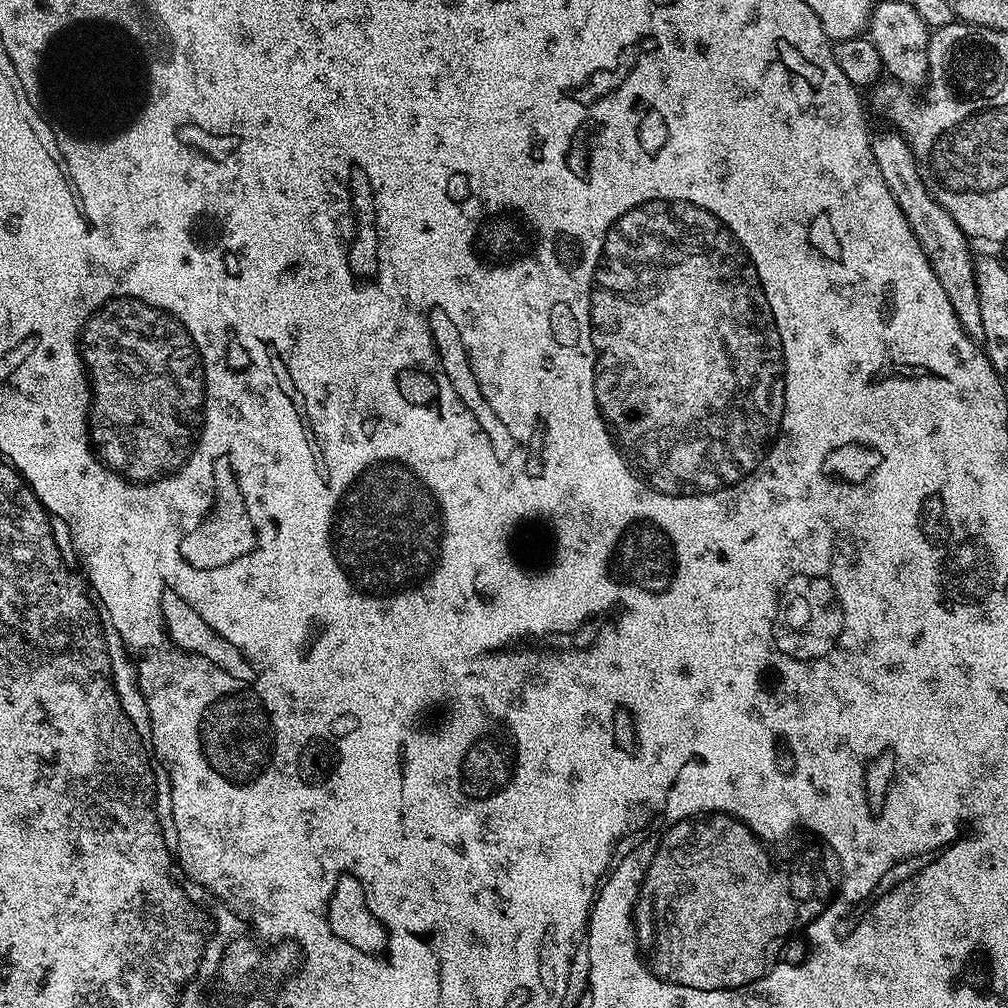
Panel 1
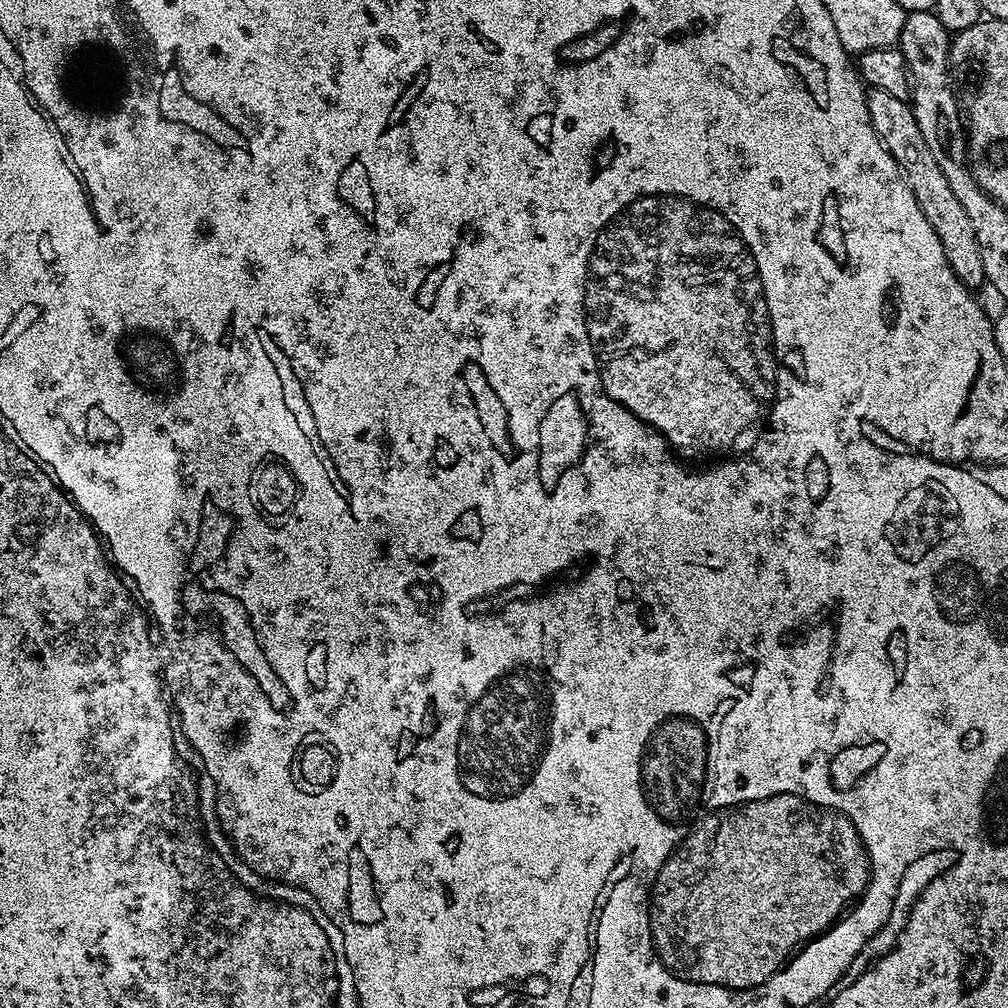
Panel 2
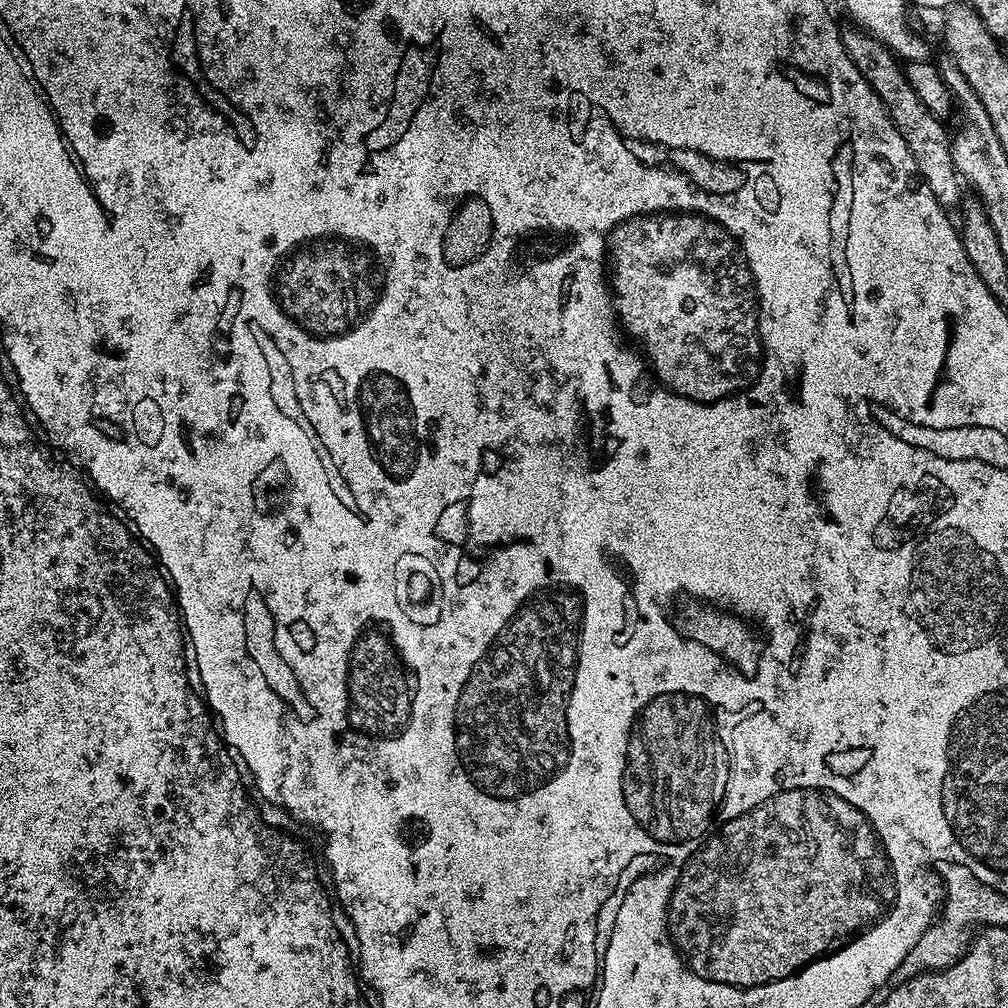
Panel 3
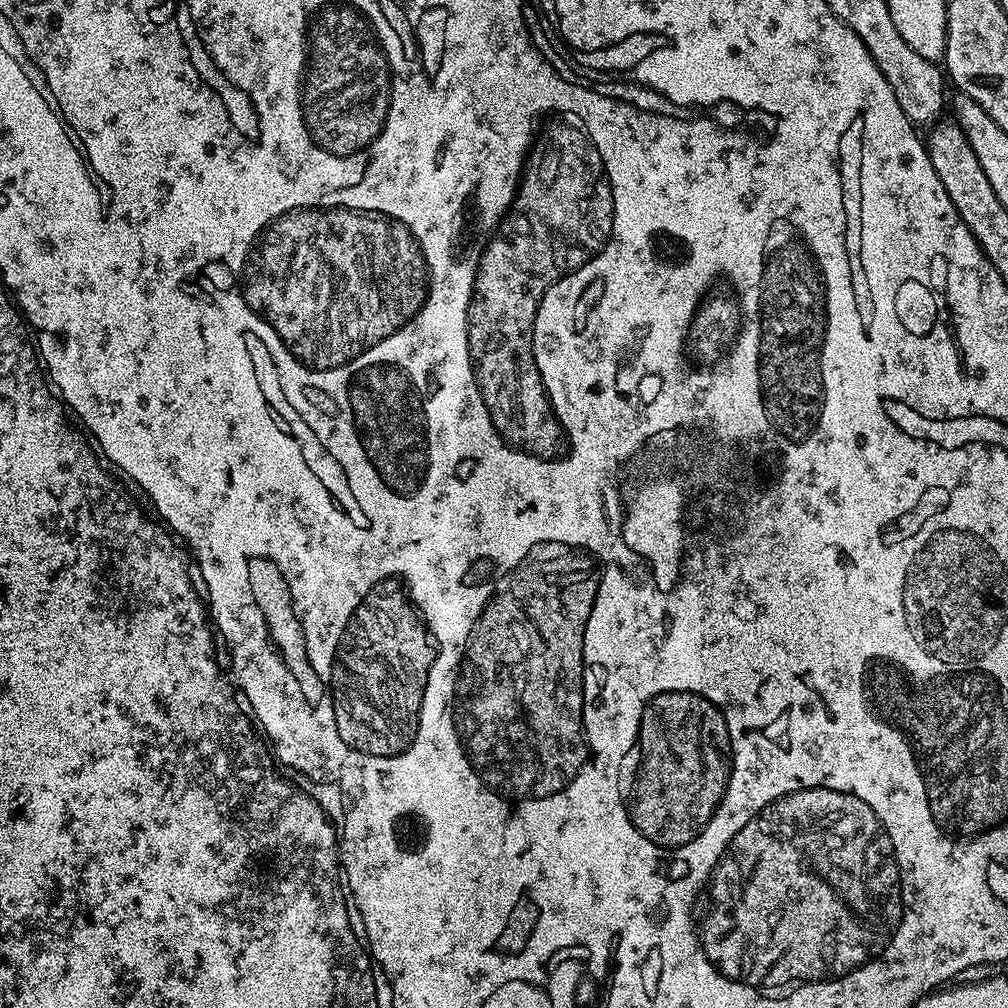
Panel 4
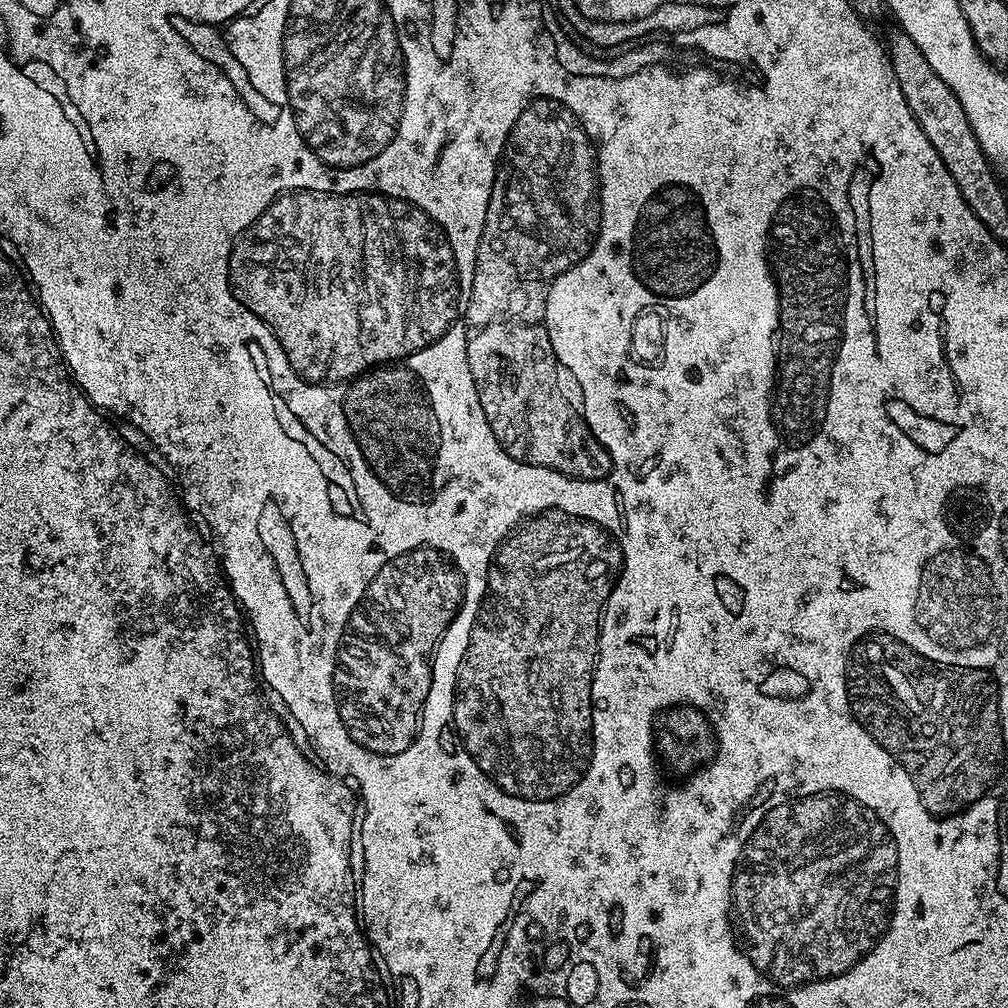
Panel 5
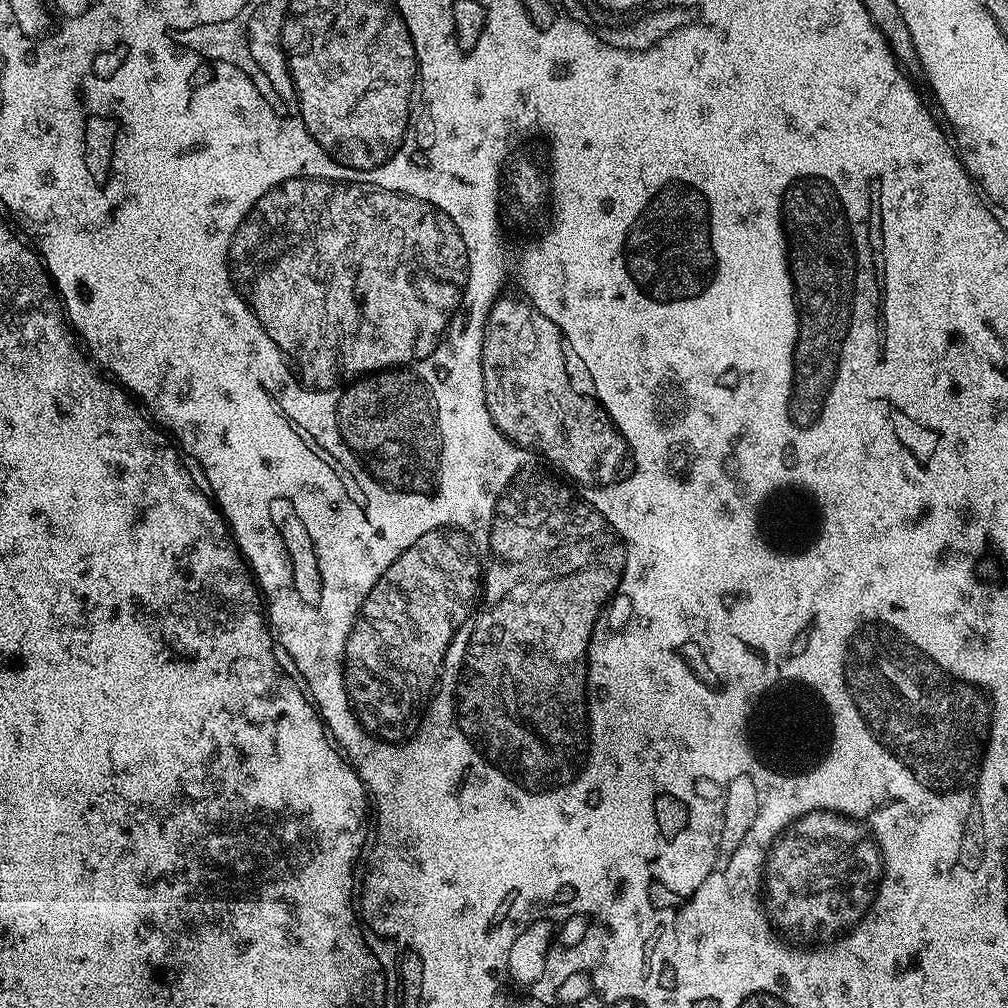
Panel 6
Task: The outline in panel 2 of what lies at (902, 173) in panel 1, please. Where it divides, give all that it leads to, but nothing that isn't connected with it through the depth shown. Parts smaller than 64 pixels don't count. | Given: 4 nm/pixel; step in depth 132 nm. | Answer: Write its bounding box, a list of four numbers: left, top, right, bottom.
[866,88,985,290]

